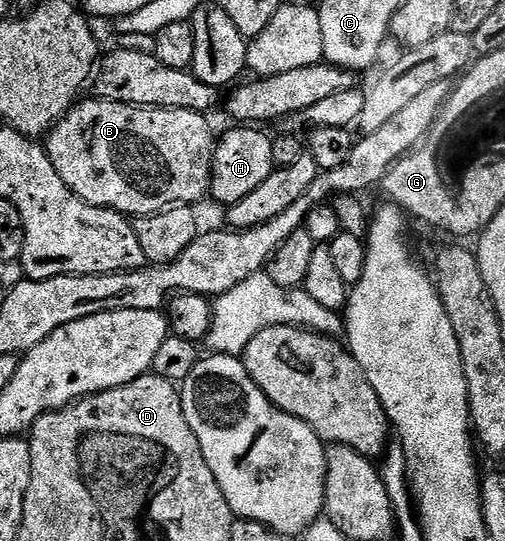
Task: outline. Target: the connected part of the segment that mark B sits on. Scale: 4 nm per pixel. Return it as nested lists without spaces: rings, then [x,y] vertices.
[[[82,99],[75,104],[73,109],[59,119],[57,125],[50,130],[44,141],[46,153],[50,156],[50,162],[56,167],[60,179],[64,179],[67,187],[73,191],[87,205],[95,205],[101,209],[114,209],[120,214],[129,215],[131,218],[147,217],[149,213],[159,213],[162,209],[169,209],[171,205],[193,206],[194,201],[204,198],[210,192],[210,168],[214,165],[214,150],[216,148],[216,133],[210,130],[210,125],[203,114],[196,111],[184,111],[183,109],[153,109],[152,107],[140,107],[139,105],[125,105],[117,99],[110,101],[86,101]]]

